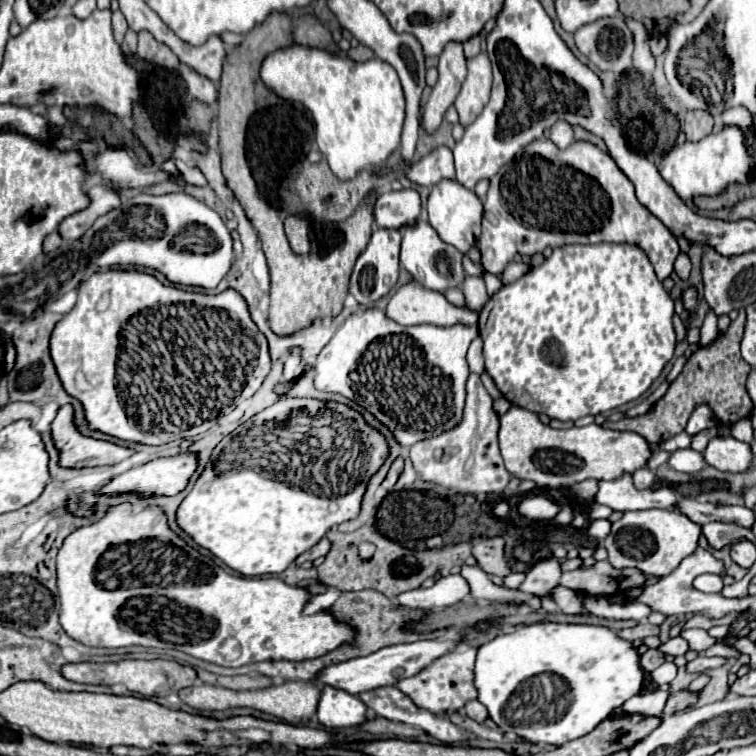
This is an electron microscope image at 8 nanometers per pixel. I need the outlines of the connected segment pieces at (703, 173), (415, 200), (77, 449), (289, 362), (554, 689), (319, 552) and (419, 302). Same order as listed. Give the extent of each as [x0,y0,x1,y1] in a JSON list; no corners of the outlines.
[[659,126,753,200],[373,190,421,228],[51,406,133,468],[283,350,299,380],[475,622,643,746],[295,538,331,566],[387,282,479,326]]

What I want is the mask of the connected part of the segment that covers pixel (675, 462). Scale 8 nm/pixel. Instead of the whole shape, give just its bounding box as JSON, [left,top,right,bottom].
[669,448,705,474]

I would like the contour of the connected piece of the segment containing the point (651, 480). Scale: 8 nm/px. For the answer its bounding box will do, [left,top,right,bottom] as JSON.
[633,468,655,490]

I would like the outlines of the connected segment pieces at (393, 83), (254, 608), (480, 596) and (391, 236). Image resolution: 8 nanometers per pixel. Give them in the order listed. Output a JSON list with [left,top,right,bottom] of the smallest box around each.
[[261,46,405,180],[57,504,349,666],[460,564,525,602],[349,230,401,304]]

